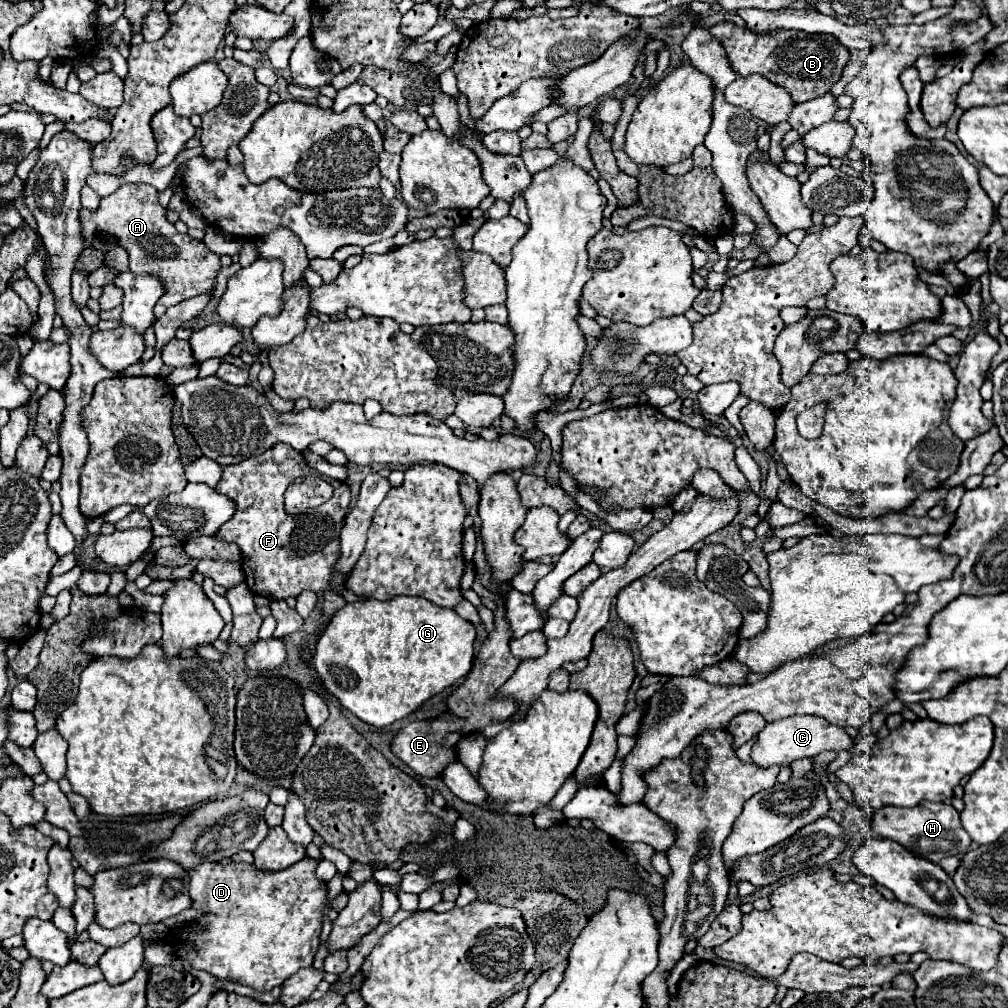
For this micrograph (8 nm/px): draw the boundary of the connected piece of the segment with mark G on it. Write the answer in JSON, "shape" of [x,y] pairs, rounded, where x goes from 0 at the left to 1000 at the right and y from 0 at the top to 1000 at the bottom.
{"shape":[[[393,591],[381,597],[367,593],[343,599],[337,607],[333,607],[313,637],[310,659],[323,685],[333,690],[343,704],[367,720],[381,722],[403,712],[423,694],[460,673],[468,663],[470,633],[470,619],[456,613],[448,603],[442,605],[421,593],[409,591]]]}

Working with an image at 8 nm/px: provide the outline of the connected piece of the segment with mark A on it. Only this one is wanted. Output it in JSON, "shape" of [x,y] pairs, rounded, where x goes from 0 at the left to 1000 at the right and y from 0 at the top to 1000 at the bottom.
{"shape":[[[123,183],[107,196],[101,196],[99,206],[95,210],[81,206],[79,216],[81,216],[83,236],[87,244],[91,244],[91,238],[95,236],[97,230],[107,228],[115,234],[117,242],[127,248],[131,270],[135,272],[151,270],[163,278],[165,292],[153,304],[155,315],[159,315],[169,304],[181,298],[212,290],[214,274],[220,266],[218,254],[212,250],[206,250],[206,246],[202,246],[202,240],[192,238],[187,232],[179,232],[173,226],[173,222],[165,218],[165,206],[159,204],[157,188],[153,185]]]}

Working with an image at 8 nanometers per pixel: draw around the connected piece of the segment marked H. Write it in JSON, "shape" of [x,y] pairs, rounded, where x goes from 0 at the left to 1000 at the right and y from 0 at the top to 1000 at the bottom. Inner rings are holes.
{"shape":[[[915,796],[909,802],[881,800],[881,802],[869,804],[863,815],[869,827],[889,833],[909,849],[917,849],[919,853],[929,857],[940,849],[954,849],[964,837],[960,825],[954,821],[948,802],[940,796]]]}

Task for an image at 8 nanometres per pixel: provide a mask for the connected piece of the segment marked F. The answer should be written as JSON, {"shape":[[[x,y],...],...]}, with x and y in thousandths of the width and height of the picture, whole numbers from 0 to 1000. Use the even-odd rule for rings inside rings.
{"shape":[[[274,440],[272,444],[264,446],[258,452],[250,452],[246,456],[240,456],[238,460],[222,462],[222,470],[220,470],[220,476],[214,482],[214,488],[222,490],[222,492],[228,492],[234,498],[234,510],[230,512],[230,516],[226,516],[218,524],[218,528],[214,532],[224,536],[224,538],[236,540],[236,544],[240,546],[240,565],[242,565],[242,571],[244,571],[244,579],[256,591],[262,591],[262,593],[268,593],[268,595],[284,595],[288,591],[294,593],[302,585],[325,587],[325,583],[327,583],[325,575],[329,575],[329,563],[333,563],[333,552],[337,552],[337,526],[339,526],[341,514],[345,510],[347,484],[345,484],[343,478],[323,474],[331,482],[331,492],[315,504],[310,504],[310,506],[306,506],[302,510],[296,510],[296,512],[288,512],[288,510],[282,508],[284,482],[292,474],[306,472],[306,470],[323,474],[304,460],[300,448],[294,448],[286,440]]]}

